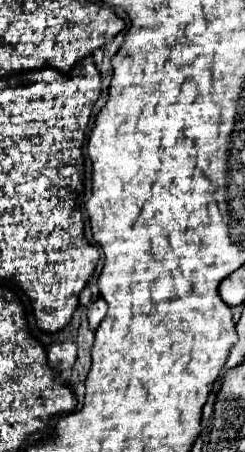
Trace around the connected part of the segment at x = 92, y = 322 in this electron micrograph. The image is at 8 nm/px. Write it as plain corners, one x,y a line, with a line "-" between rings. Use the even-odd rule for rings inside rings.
99,301
97,305
89,307
87,319
89,319
89,329
91,329
91,331
95,331
95,329
99,327
99,323
101,323
103,317
105,317
105,313
107,313
107,303
105,303
105,301

